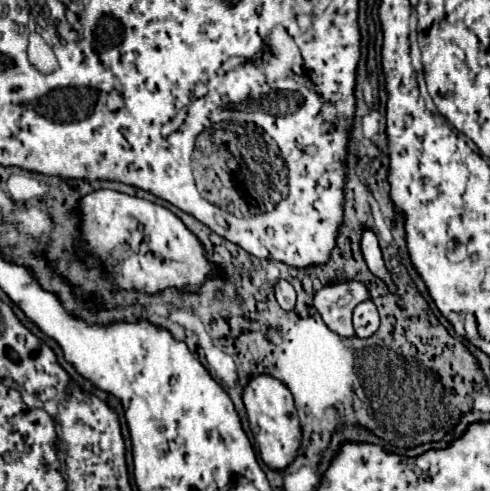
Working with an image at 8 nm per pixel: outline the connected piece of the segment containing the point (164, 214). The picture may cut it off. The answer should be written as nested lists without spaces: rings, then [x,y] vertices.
[[[98,190],[94,194],[88,194],[80,200],[80,210],[82,210],[82,238],[88,242],[88,250],[94,254],[100,252],[112,252],[120,244],[126,244],[130,254],[124,254],[120,258],[120,274],[118,274],[118,284],[122,288],[138,288],[144,292],[160,292],[170,286],[178,286],[182,290],[198,290],[198,286],[216,272],[208,260],[204,260],[204,250],[200,248],[200,242],[188,228],[180,222],[176,214],[172,214],[168,208],[152,204],[148,200],[120,194],[114,190]]]

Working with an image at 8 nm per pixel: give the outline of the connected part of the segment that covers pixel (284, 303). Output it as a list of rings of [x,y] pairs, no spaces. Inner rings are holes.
[[[280,280],[274,286],[274,290],[276,290],[276,300],[278,300],[278,304],[282,308],[294,308],[294,304],[296,304],[296,292],[294,292],[294,288],[292,288],[290,282]]]

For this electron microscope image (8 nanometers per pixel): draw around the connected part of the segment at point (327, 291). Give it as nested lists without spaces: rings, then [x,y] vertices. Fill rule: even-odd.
[[[358,280],[328,284],[314,294],[314,306],[324,324],[344,338],[352,338],[352,310],[364,300],[370,300],[370,292]]]

